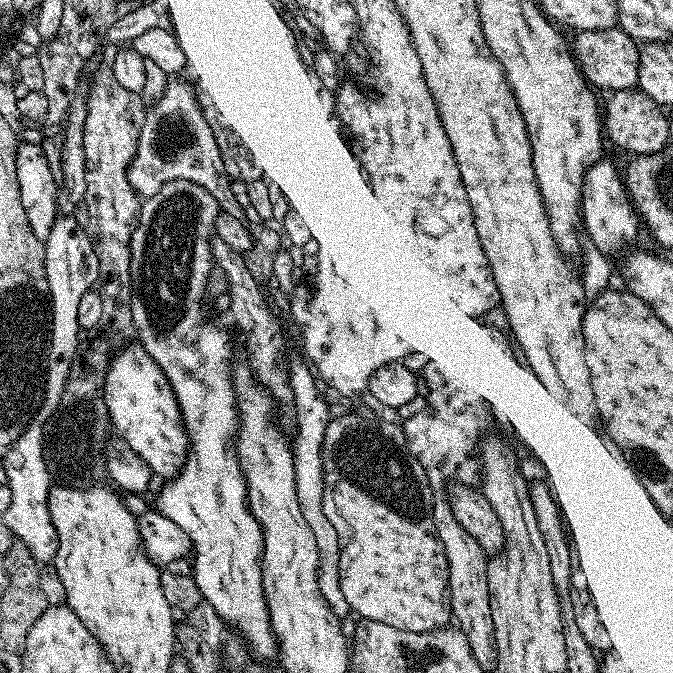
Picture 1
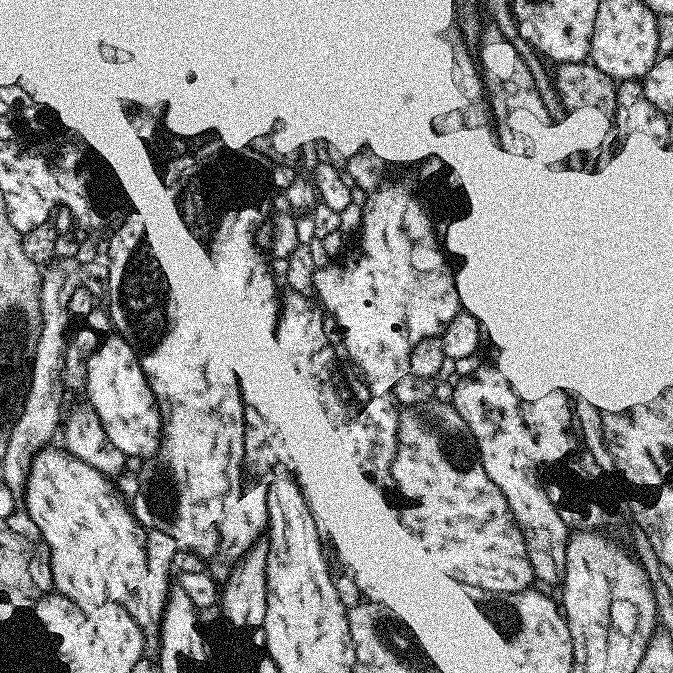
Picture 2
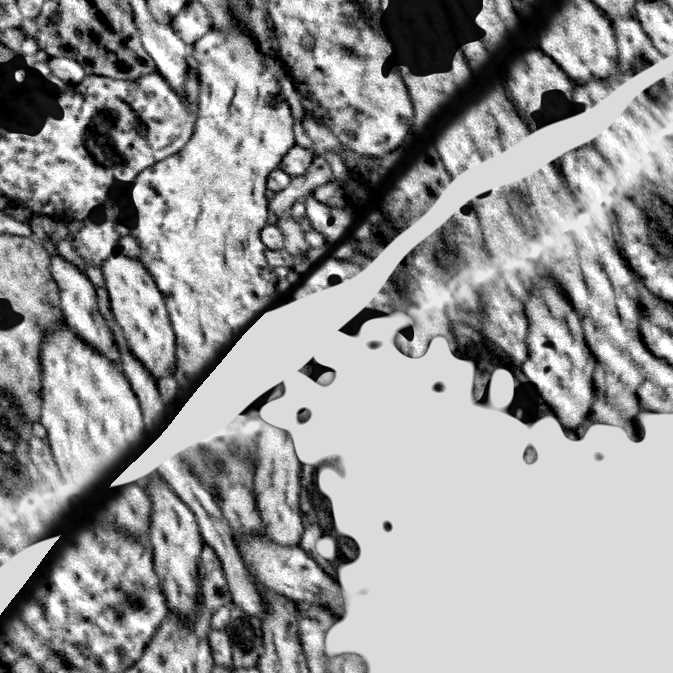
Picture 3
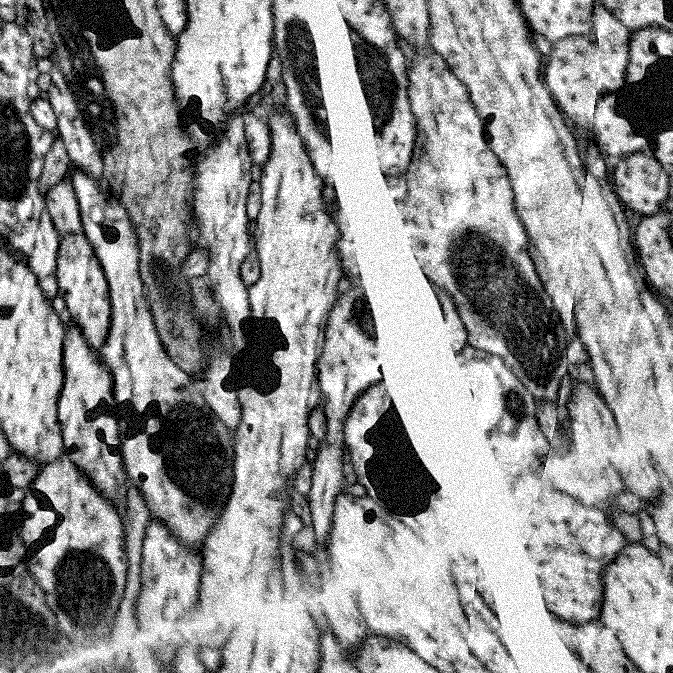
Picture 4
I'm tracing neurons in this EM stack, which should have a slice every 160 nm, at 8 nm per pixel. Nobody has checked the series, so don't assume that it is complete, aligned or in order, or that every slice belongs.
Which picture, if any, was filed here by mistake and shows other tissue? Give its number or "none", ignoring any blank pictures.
none

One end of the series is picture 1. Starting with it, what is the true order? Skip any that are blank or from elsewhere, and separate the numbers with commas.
1, 2, 3, 4

